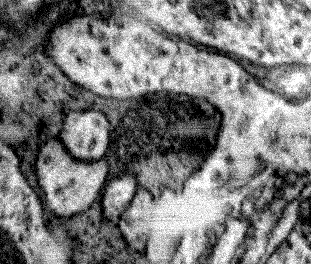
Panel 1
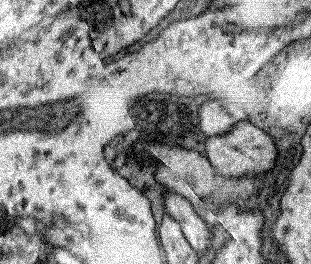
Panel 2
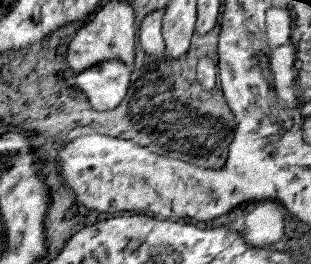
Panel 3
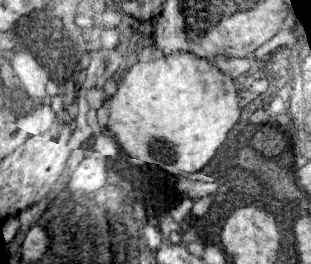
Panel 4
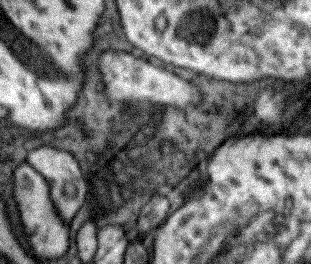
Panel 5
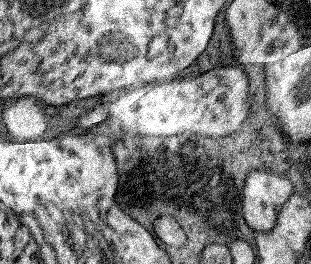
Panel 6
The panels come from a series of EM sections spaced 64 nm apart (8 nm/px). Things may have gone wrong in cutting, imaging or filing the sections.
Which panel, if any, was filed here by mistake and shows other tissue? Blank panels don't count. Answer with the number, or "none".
4

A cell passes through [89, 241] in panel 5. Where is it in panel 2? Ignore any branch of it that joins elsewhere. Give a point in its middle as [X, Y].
[196, 174]

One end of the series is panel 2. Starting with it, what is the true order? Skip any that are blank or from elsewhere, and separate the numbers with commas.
2, 1, 3, 6, 5

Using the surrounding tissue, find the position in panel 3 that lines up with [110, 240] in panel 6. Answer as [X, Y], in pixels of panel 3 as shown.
[257, 88]

